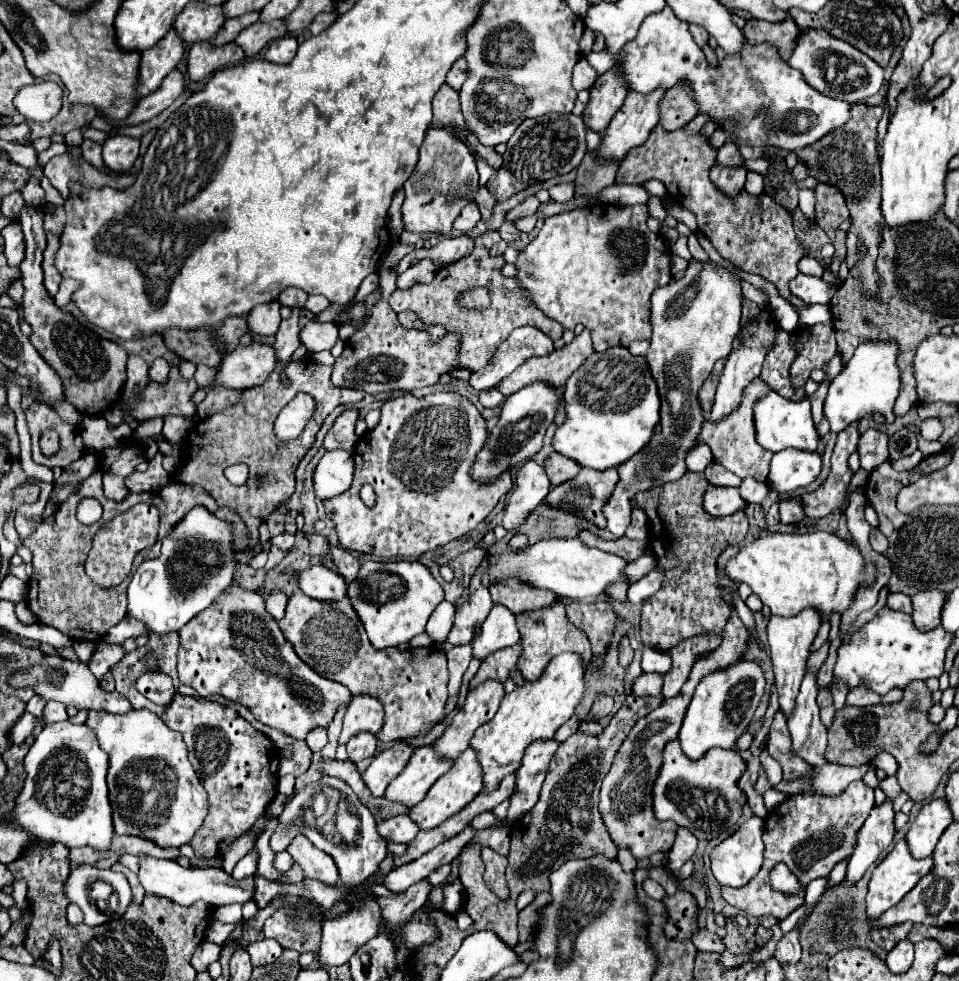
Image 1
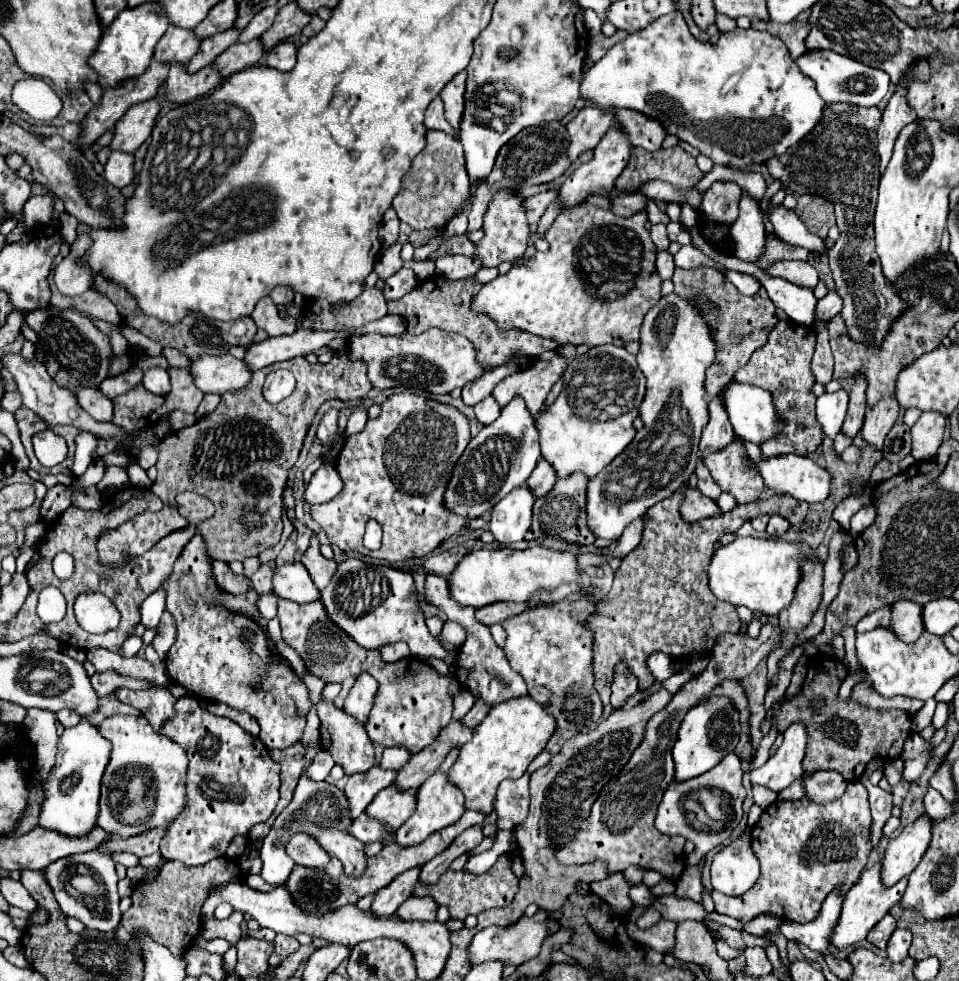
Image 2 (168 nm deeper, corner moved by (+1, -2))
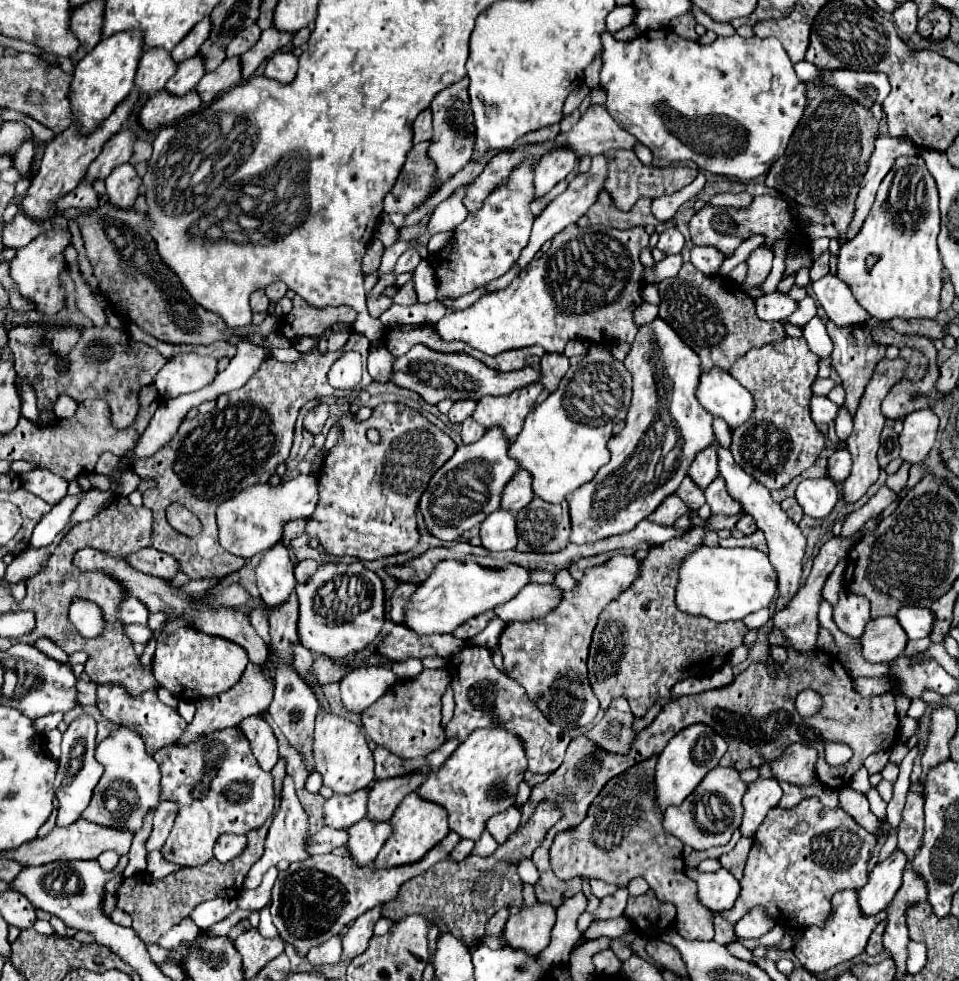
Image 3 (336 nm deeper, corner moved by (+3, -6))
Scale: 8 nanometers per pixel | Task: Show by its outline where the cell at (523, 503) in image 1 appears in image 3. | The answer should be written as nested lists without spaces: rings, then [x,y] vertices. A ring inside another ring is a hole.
[[[496,510],[480,526],[482,548],[490,552],[502,552],[516,548],[516,518],[508,510]]]

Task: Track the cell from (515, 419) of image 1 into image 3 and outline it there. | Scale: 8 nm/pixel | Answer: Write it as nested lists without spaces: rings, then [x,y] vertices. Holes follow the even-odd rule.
[[[492,428],[486,430],[478,442],[456,448],[454,456],[430,478],[418,504],[430,536],[438,540],[456,540],[500,508],[500,494],[520,468],[518,462],[508,456],[508,446],[508,438],[498,428]]]

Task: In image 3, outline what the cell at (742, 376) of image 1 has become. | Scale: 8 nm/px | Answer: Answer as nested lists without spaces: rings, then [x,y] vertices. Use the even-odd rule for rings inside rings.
[[[714,446],[702,450],[696,460],[692,462],[692,466],[688,468],[686,476],[702,490],[706,490],[706,486],[718,476],[718,458],[716,458],[716,450]]]

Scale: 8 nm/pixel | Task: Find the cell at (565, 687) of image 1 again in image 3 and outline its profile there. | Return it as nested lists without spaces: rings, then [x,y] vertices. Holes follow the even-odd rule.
[[[498,726],[478,728],[466,738],[466,742],[462,742],[454,750],[454,754],[440,766],[440,770],[434,772],[434,778],[430,774],[420,784],[418,796],[442,806],[448,812],[450,830],[460,834],[460,838],[478,840],[486,828],[488,818],[508,810],[510,804],[514,804],[524,772],[524,746],[518,742],[516,736]]]

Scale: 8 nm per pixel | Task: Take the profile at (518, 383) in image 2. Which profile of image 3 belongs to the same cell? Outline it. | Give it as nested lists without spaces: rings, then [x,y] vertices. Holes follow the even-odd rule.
[[[536,382],[512,392],[510,396],[486,396],[478,402],[472,420],[482,424],[486,430],[498,426],[502,432],[506,432],[508,440],[514,440],[520,434],[524,418],[532,410],[540,392],[542,382]]]

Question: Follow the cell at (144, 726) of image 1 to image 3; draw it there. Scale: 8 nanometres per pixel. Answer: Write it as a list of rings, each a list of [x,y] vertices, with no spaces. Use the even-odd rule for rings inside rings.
[[[120,726],[98,744],[96,760],[104,766],[104,774],[96,784],[90,806],[84,810],[82,818],[102,826],[140,830],[144,814],[160,802],[160,768],[154,758],[146,754],[142,738]]]

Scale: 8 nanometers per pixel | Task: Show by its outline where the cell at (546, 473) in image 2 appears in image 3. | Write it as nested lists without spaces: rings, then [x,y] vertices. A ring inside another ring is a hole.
[[[518,470],[518,474],[514,474],[514,478],[506,484],[506,490],[502,493],[500,508],[510,510],[510,512],[518,512],[524,506],[528,506],[530,500],[534,498],[530,482],[532,482],[530,474],[526,470]]]

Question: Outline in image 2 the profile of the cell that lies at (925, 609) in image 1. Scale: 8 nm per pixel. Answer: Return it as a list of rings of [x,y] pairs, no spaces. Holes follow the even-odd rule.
[[[908,600],[894,602],[890,626],[898,634],[900,640],[912,644],[924,632],[924,620],[920,618],[920,610],[922,610],[922,606],[916,602],[908,602]]]

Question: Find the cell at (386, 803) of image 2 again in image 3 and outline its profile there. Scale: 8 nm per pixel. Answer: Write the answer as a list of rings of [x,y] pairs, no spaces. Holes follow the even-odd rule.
[[[360,820],[358,824],[348,828],[348,842],[346,850],[350,852],[350,858],[356,866],[368,866],[378,856],[378,850],[390,836],[390,822],[370,822]]]

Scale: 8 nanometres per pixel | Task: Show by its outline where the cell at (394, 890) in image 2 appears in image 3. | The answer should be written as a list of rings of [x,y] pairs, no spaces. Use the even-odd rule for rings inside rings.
[[[376,906],[374,910],[368,910],[366,914],[362,914],[360,918],[356,918],[350,926],[350,930],[346,932],[346,936],[342,938],[342,958],[340,962],[346,960],[354,960],[354,956],[362,954],[372,938],[372,930],[376,920],[380,918],[380,910],[382,906]]]

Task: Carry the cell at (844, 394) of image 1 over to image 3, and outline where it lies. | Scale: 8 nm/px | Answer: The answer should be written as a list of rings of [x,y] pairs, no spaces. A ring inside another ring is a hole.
[[[812,396],[812,400],[810,400],[810,416],[812,416],[814,422],[830,424],[830,422],[834,422],[836,412],[838,412],[838,406],[832,404],[826,396]]]

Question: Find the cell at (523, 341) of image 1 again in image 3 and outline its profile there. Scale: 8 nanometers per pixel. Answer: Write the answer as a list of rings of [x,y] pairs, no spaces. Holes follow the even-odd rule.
[[[472,400],[454,402],[454,406],[448,412],[448,420],[454,424],[462,424],[474,412],[474,408],[476,408],[476,402],[472,402]]]

